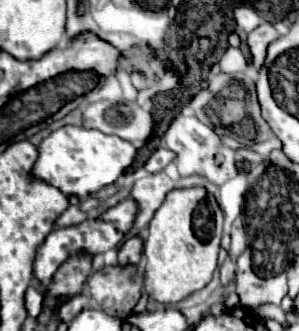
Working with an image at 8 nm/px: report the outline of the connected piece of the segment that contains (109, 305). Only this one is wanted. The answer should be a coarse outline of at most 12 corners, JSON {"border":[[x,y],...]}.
{"border":[[134,265],[104,267],[88,279],[94,303],[128,315],[144,275]]}

